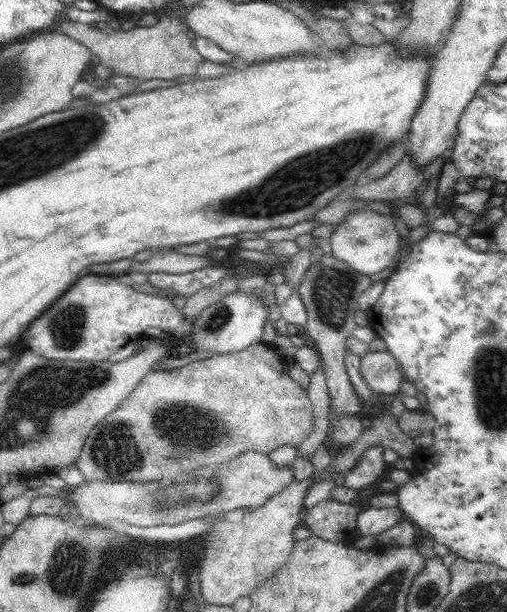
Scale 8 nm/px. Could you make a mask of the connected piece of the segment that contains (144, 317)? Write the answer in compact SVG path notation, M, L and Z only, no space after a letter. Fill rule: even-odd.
M92 275L77 280L27 328L28 348L37 356L53 360L105 361L128 342L143 337L149 327L160 328L176 341L189 334L191 324L185 324L173 302L153 294L139 294L123 280L125 275L121 278Z

